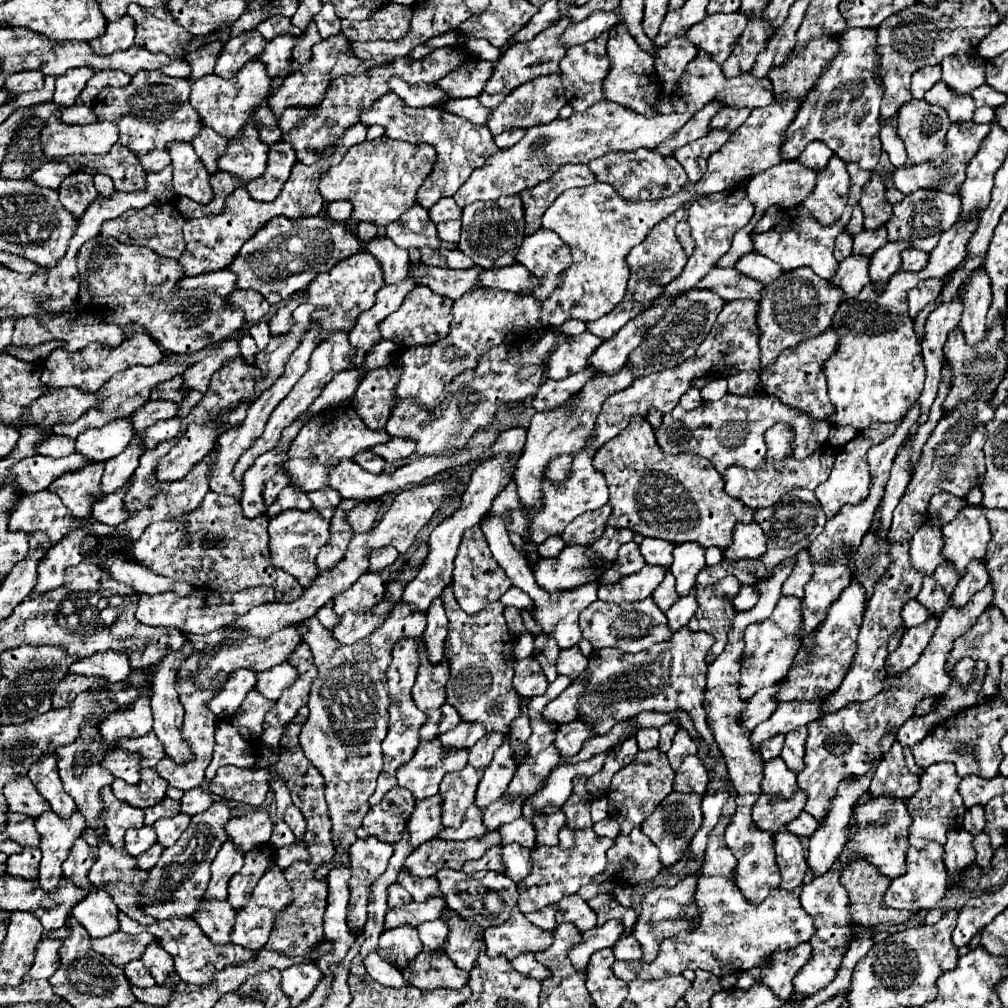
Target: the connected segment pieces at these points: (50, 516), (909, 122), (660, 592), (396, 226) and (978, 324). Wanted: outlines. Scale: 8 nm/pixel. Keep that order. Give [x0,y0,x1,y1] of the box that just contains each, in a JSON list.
[[10,489,82,543],[898,99,950,163],[652,571,678,611],[386,203,456,249],[960,269,992,345]]

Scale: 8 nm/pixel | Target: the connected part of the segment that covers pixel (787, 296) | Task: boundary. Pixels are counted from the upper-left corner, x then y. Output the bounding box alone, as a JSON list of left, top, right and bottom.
[758,267,842,369]

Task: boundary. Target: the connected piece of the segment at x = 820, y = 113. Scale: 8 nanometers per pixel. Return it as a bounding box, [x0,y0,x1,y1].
[782,29,882,171]

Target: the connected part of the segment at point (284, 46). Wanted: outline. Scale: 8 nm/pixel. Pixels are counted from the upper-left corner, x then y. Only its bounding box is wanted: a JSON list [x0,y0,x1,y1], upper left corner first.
[260,35,294,79]

